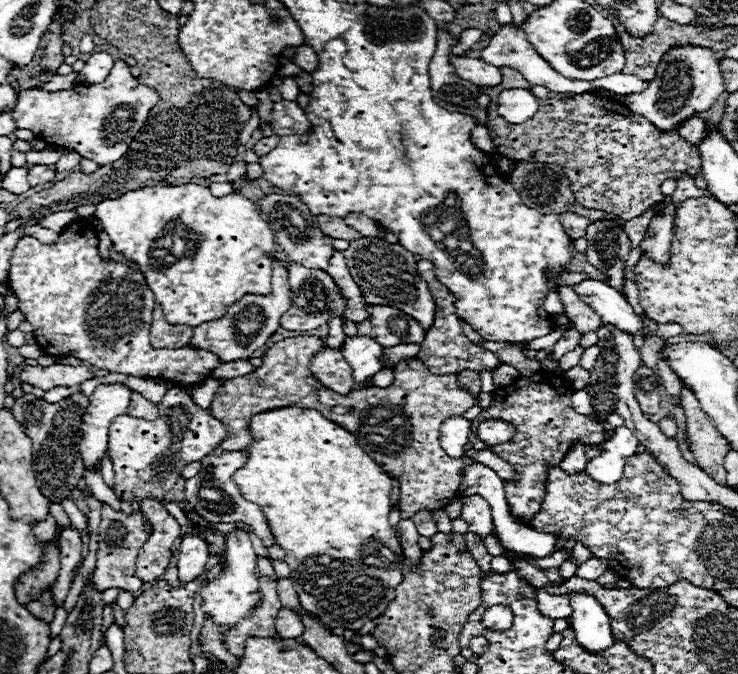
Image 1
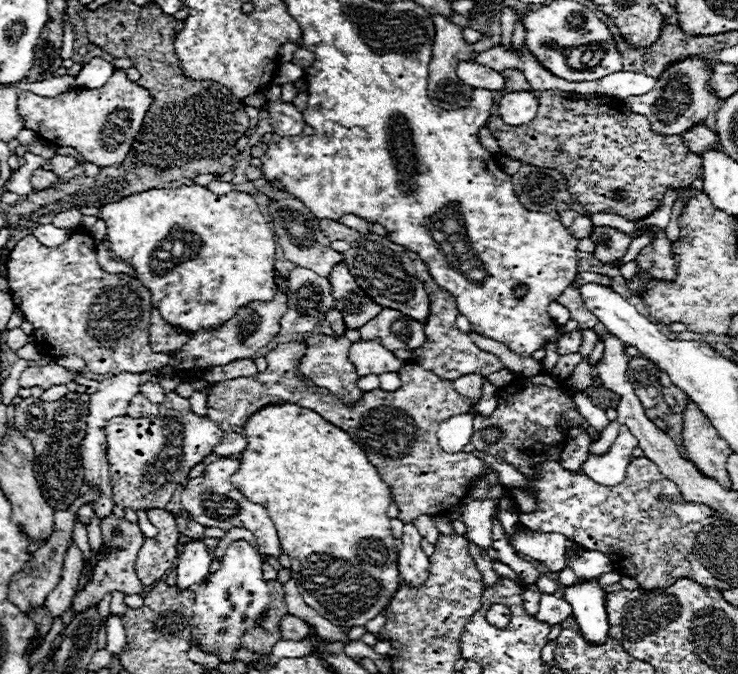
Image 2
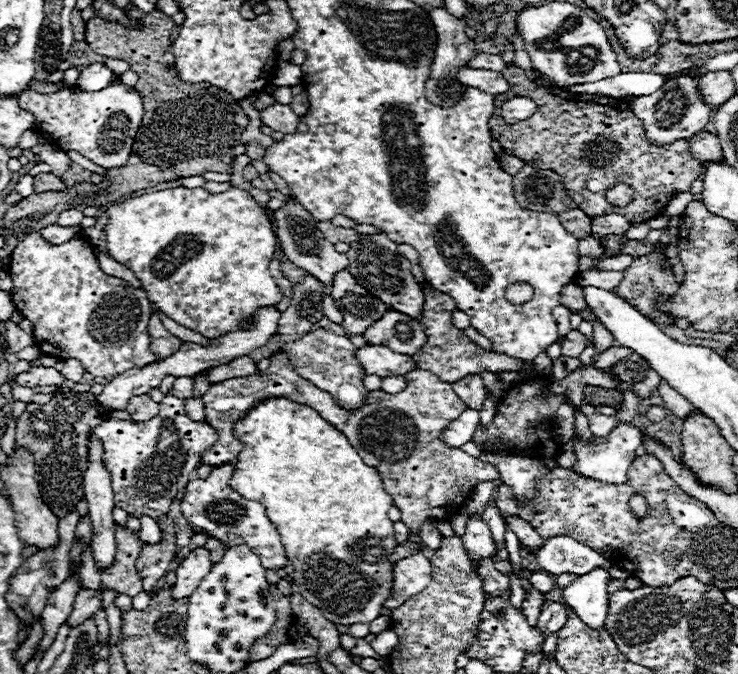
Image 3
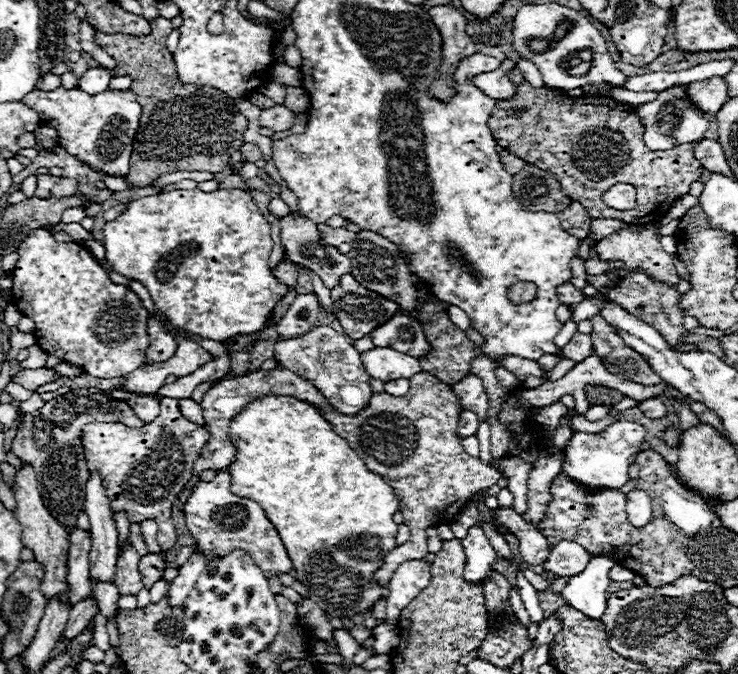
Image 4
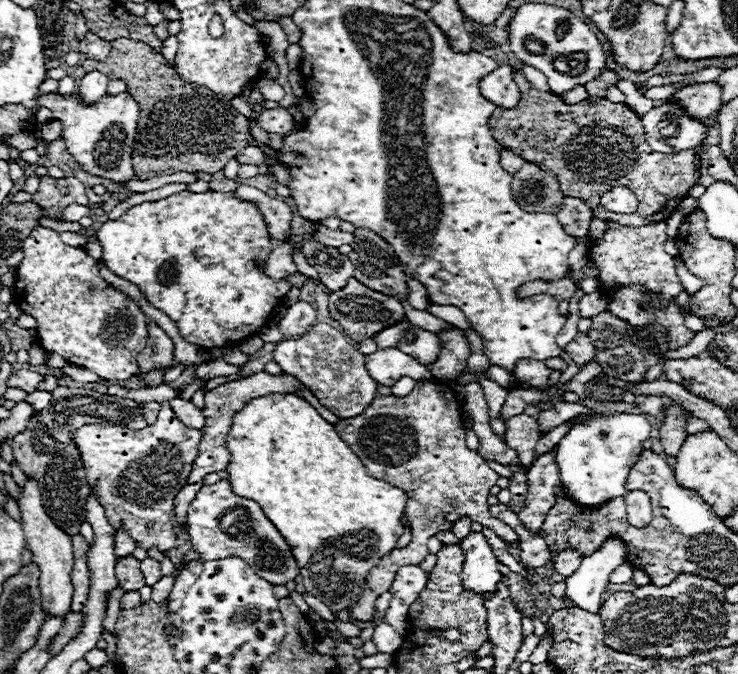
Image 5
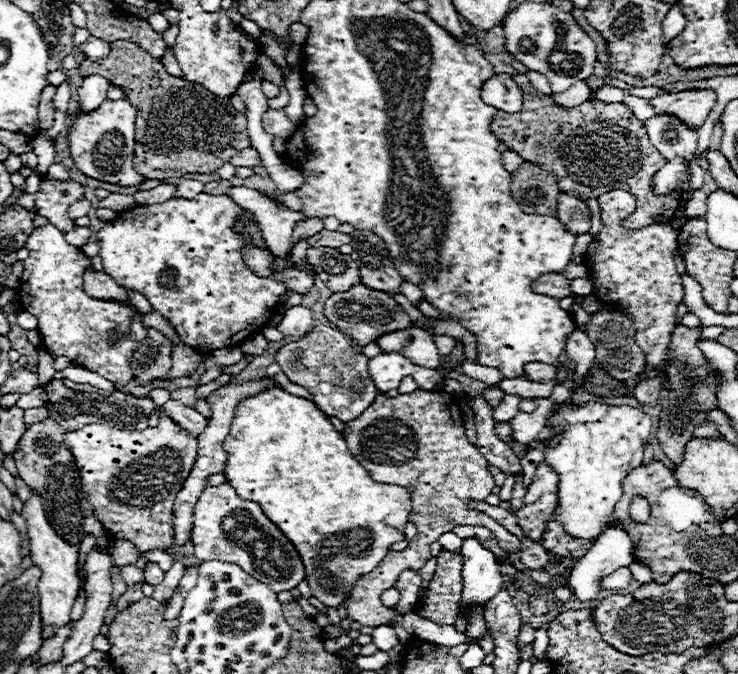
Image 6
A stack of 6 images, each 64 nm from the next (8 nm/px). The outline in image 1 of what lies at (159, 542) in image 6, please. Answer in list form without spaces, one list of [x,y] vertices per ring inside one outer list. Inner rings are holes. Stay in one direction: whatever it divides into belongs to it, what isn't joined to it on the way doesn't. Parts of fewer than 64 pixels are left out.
[[[172,388],[164,394],[164,398],[158,404],[158,418],[156,420],[144,420],[144,418],[132,418],[132,416],[116,416],[108,428],[108,456],[114,466],[114,494],[118,500],[126,502],[142,502],[144,498],[154,498],[164,502],[166,494],[172,490],[176,480],[182,474],[182,468],[190,462],[198,462],[210,452],[214,452],[220,442],[228,436],[228,430],[220,420],[216,420],[210,410],[200,410],[194,402],[192,396],[186,394],[180,388]]]

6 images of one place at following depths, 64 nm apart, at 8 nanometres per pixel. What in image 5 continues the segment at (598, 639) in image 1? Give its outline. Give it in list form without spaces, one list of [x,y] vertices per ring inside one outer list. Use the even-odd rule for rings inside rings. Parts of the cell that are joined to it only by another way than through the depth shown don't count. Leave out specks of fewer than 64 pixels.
[[[610,536],[594,554],[584,556],[578,570],[566,578],[566,596],[588,612],[598,612],[608,576],[626,562],[628,546],[618,536]]]

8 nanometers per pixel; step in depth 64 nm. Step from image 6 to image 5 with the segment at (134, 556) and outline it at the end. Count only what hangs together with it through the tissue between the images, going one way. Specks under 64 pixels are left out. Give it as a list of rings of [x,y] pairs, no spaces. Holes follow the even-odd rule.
[[[121,527],[117,530],[115,536],[115,555],[117,558],[132,555],[136,547],[136,542],[129,534]]]

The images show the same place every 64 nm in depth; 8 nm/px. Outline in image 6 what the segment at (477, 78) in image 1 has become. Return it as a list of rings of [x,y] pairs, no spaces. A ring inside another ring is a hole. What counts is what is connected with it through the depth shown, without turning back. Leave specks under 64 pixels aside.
[[[494,74],[482,86],[482,100],[508,114],[522,110],[522,92],[508,74]]]

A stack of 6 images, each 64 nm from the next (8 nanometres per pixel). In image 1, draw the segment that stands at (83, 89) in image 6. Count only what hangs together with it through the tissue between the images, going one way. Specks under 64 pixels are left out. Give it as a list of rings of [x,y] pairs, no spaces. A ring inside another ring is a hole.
[[[96,52],[90,56],[90,60],[86,62],[86,66],[82,68],[82,72],[78,74],[80,76],[80,84],[100,84],[106,80],[106,76],[110,74],[114,66],[114,58],[106,52]]]

